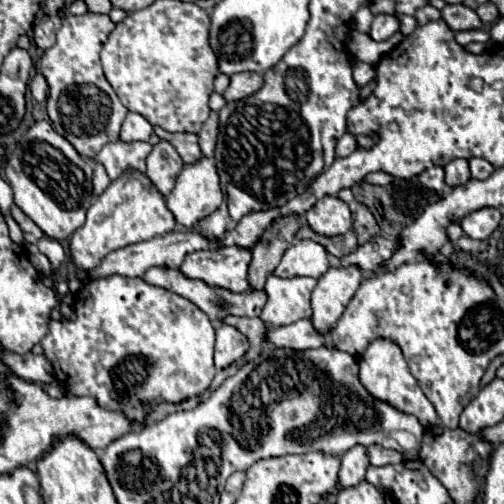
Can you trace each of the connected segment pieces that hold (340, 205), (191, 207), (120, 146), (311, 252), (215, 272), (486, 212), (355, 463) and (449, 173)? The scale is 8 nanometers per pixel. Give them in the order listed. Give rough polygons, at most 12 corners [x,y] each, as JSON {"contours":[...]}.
{"contours":[[[321,198],[305,216],[321,236],[351,230],[349,206]],[[213,158],[185,164],[165,198],[177,224],[195,228],[223,204]],[[111,142],[95,156],[111,180],[145,174],[149,142]],[[313,240],[285,250],[273,274],[321,278],[331,262]],[[229,246],[191,252],[181,274],[247,292],[251,252]],[[481,208],[461,220],[469,238],[485,240],[497,230],[501,212]],[[365,446],[341,456],[339,484],[357,486],[365,480],[369,456]],[[453,160],[445,166],[449,188],[469,182],[467,160]]]}

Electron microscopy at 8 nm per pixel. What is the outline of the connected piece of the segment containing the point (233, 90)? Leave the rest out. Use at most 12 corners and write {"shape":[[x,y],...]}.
{"shape":[[263,74],[231,76],[225,100],[243,100],[265,84]]}

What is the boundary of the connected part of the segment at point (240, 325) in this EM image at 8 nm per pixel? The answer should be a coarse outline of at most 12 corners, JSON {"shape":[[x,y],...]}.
{"shape":[[225,316],[222,323],[243,332],[253,360],[265,346],[265,322],[261,318]]}

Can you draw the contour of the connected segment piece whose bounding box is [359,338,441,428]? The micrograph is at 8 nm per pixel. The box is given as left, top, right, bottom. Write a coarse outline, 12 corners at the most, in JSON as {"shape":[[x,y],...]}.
{"shape":[[375,340],[359,358],[367,392],[441,424],[397,344]]}

